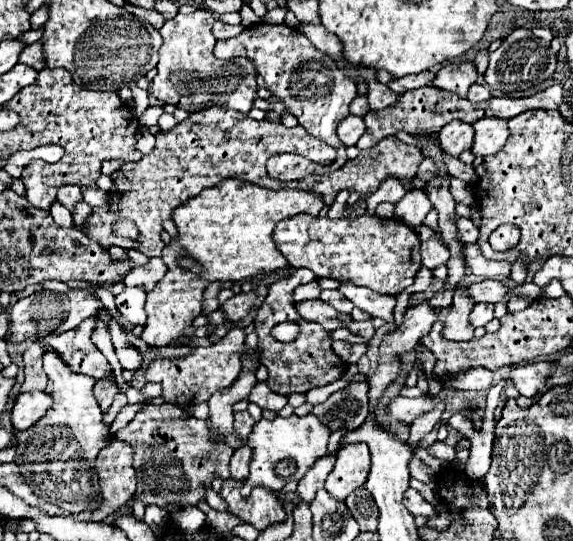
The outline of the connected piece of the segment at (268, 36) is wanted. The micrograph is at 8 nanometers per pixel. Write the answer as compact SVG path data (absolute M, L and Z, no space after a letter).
M259 21L255 25L245 27L233 39L217 41L215 55L219 59L235 59L235 57L247 57L247 59L251 59L255 63L255 67L257 67L257 73L263 77L265 87L283 103L283 107L287 109L287 113L291 113L293 117L297 117L299 125L305 127L313 137L325 141L327 145L335 145L335 149L341 155L341 147L345 149L345 145L337 137L337 125L349 115L349 103L357 97L357 85L355 85L353 79L349 79L347 75L343 75L337 69L335 61L329 55L317 51L309 43L309 39L305 39L305 35L301 35L301 31L297 31L293 27L287 27L285 23L283 25L269 25L269 23Z

